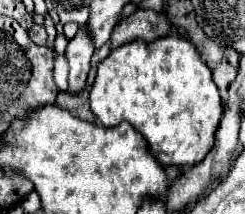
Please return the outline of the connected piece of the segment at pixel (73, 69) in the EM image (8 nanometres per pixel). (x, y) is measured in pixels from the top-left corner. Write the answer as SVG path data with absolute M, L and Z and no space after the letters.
M80 28L80 32L68 42L64 52L68 60L68 90L66 92L78 94L84 90L92 54L94 54L94 46L90 42L90 36L84 28Z

